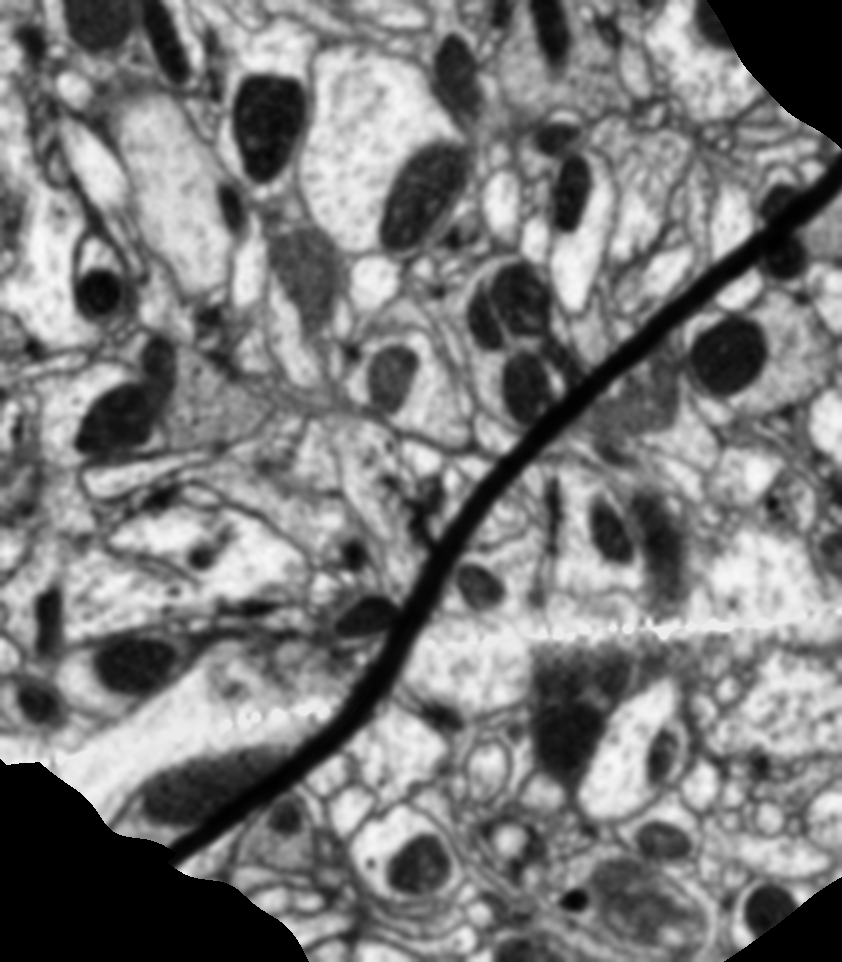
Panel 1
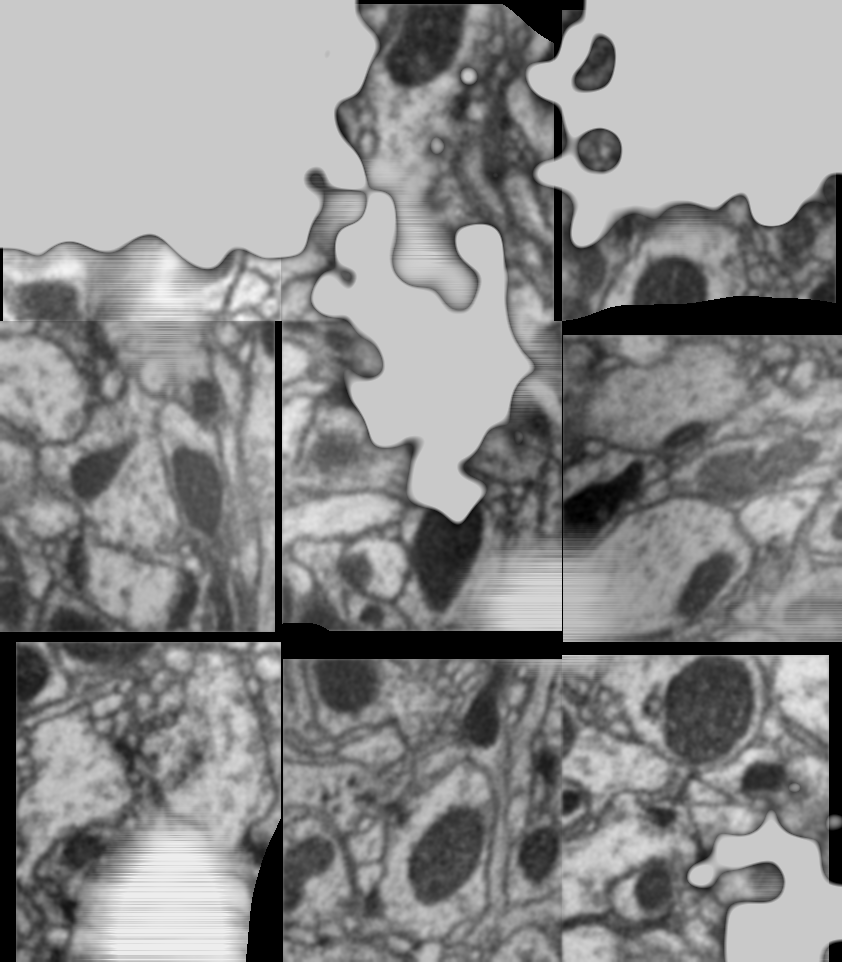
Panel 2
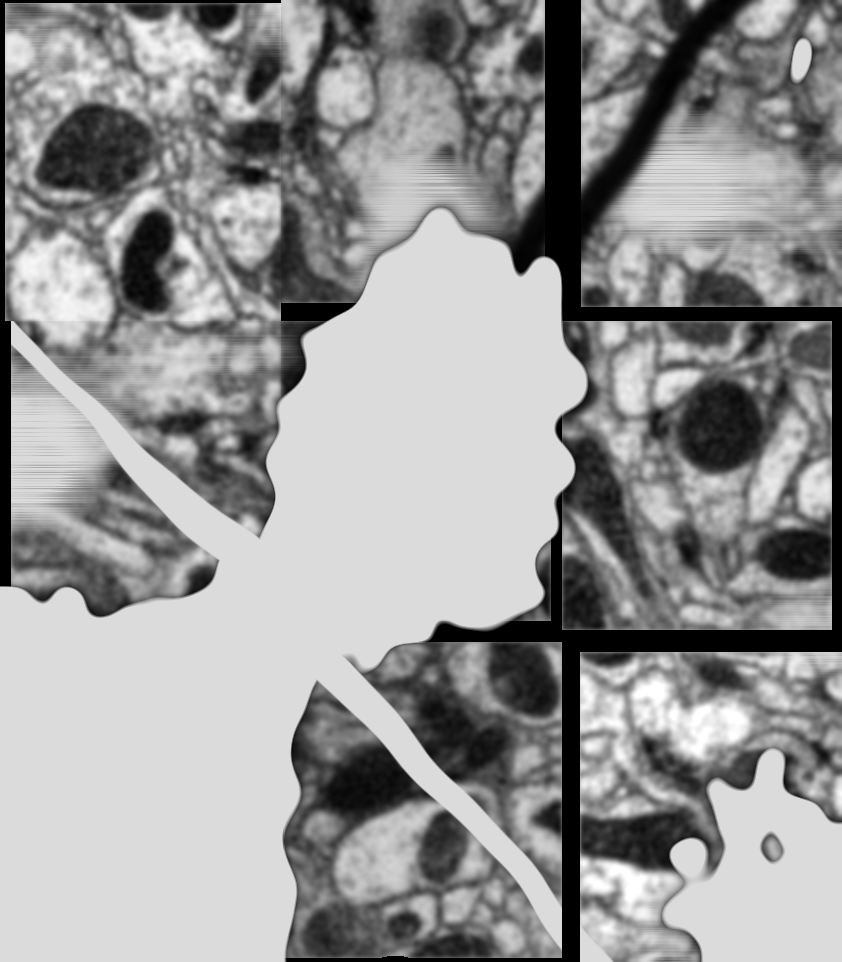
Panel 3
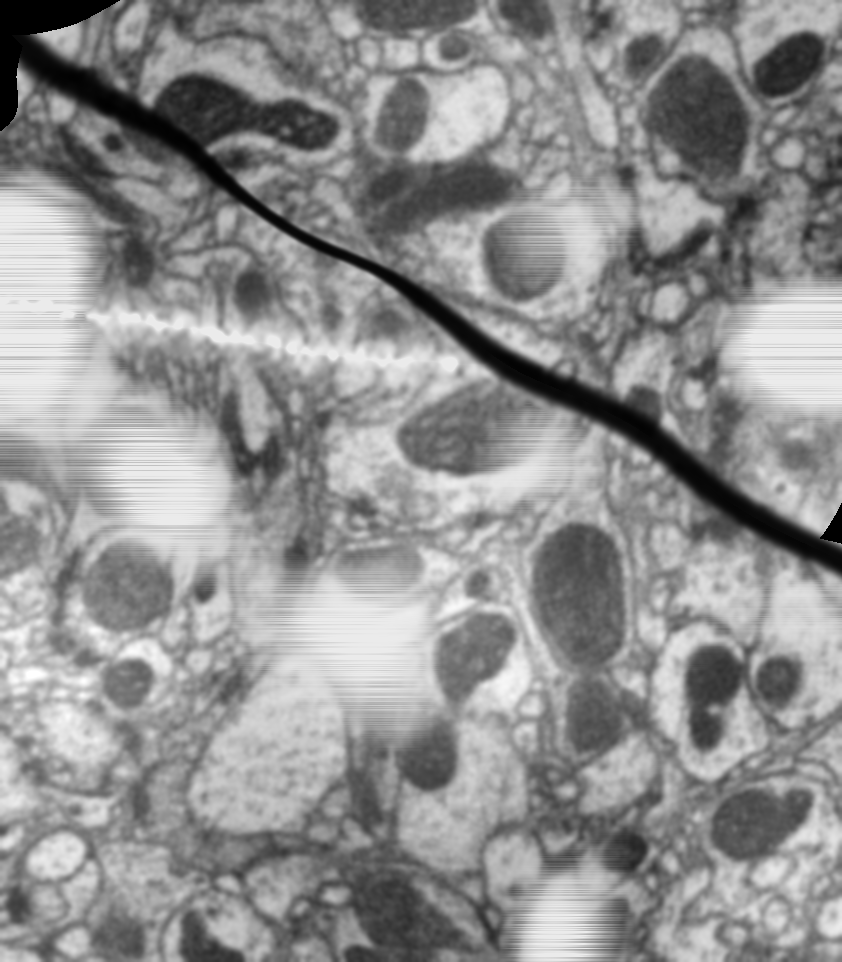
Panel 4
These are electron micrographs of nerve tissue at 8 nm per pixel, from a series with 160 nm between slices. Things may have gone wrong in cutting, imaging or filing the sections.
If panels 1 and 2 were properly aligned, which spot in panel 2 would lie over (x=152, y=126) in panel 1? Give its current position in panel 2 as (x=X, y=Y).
(x=588, y=407)

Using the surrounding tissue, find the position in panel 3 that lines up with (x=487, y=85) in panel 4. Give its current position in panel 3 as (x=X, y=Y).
(x=356, y=896)

